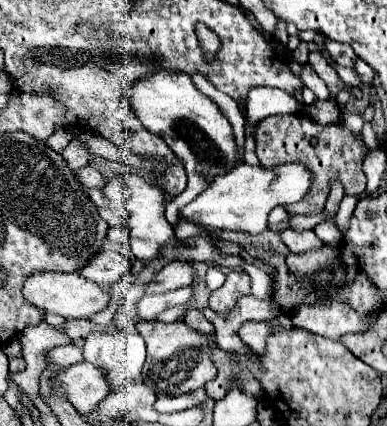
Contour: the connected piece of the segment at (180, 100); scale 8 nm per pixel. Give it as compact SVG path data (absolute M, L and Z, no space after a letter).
M158 72L158 76L146 76L138 82L138 86L134 86L132 104L146 128L162 136L174 156L184 162L188 174L186 190L167 204L165 212L169 224L174 226L178 210L182 206L194 200L198 192L206 190L216 176L226 174L230 172L230 168L238 166L238 150L232 124L218 108L218 104L206 94L202 94L194 86L192 78L184 72Z

